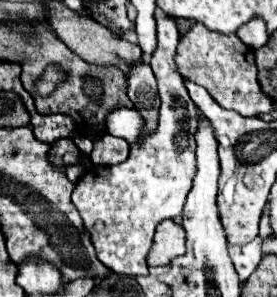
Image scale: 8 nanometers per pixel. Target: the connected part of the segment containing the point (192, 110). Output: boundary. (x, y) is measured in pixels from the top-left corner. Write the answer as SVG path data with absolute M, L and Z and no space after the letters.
M157 18L157 48L151 56L151 68L157 70L159 84L159 128L153 136L137 144L143 120L137 110L119 108L107 116L107 132L131 142L131 154L125 162L113 166L87 168L75 184L73 204L85 220L97 258L113 272L127 276L147 276L147 252L153 244L153 234L165 218L177 218L183 210L187 192L195 178L195 130L199 130L199 108L189 98L185 82L175 66L175 50L179 30L173 18Z

